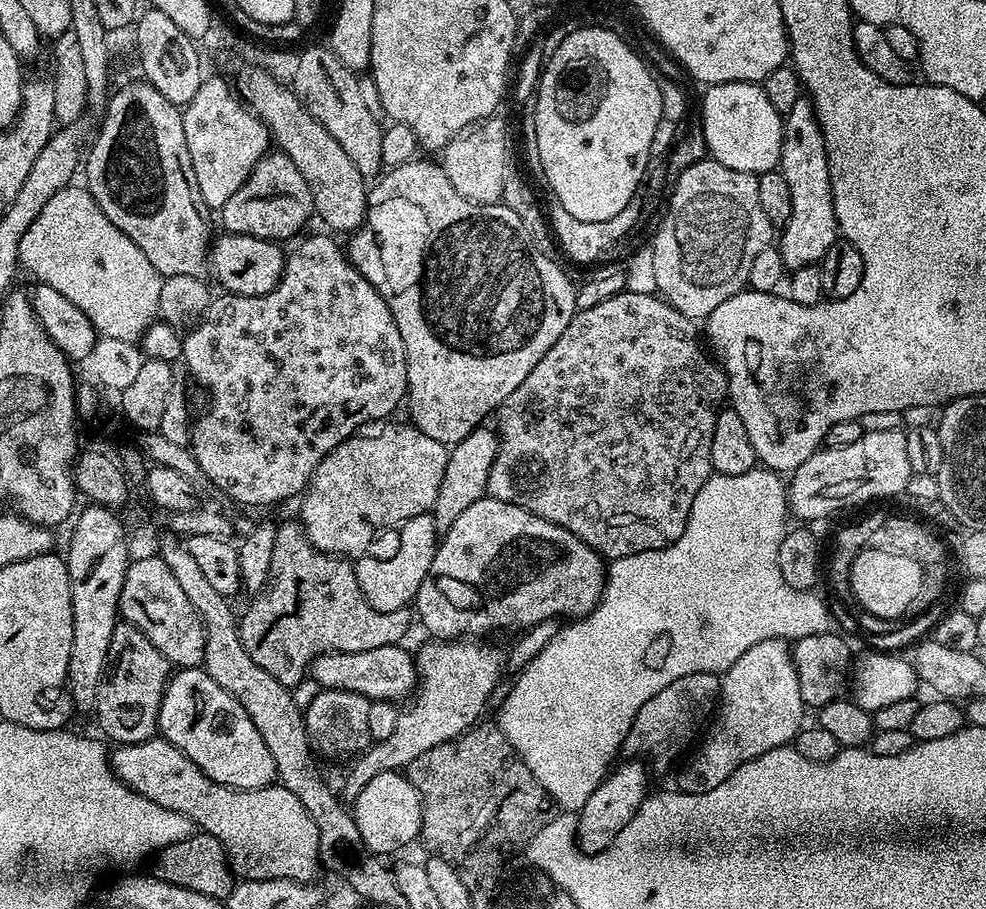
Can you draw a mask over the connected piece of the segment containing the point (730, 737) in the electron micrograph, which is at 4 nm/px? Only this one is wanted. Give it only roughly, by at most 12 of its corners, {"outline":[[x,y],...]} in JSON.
{"outline":[[789,641],[723,673],[707,729],[675,787],[706,794],[791,745],[805,723]]}

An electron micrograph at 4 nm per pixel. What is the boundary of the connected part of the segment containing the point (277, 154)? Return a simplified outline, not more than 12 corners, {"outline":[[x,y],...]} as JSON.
{"outline":[[272,150],[219,208],[225,233],[285,242],[310,186]]}

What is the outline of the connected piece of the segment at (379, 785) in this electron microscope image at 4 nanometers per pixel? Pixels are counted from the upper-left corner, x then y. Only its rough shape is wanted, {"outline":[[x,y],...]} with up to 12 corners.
{"outline":[[383,772],[354,801],[358,834],[372,854],[420,835],[418,790]]}

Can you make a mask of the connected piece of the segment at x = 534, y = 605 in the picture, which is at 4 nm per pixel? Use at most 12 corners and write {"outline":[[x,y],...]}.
{"outline":[[485,498],[418,586],[437,641],[596,609],[606,560]]}

